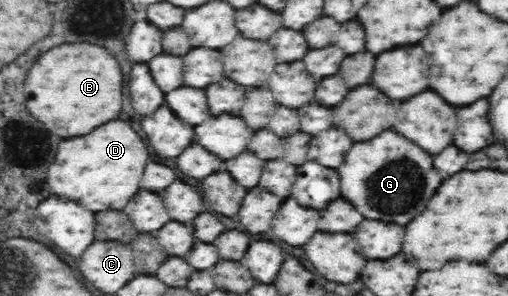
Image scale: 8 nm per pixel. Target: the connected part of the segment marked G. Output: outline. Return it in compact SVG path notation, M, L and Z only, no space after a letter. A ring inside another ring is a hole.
M382 131L370 141L360 141L350 147L346 153L344 165L338 167L340 173L340 183L342 183L342 197L350 201L364 217L368 219L378 219L386 223L398 223L406 225L410 223L422 209L426 209L426 203L434 195L436 187L442 183L442 173L432 165L432 155L408 141L406 137L394 133L394 131Z

